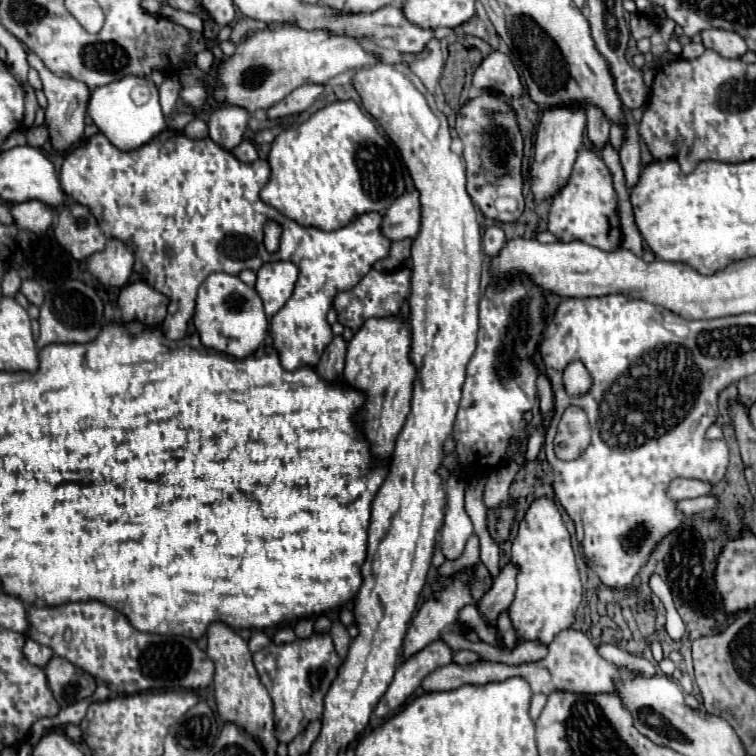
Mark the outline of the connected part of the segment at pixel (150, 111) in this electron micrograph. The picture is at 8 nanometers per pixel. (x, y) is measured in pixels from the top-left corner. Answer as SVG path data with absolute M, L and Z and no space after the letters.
M125 76L107 86L95 88L93 100L89 100L89 116L103 132L107 132L107 124L121 126L121 134L117 134L117 130L111 130L111 142L117 146L123 144L123 148L137 148L137 144L145 144L145 140L151 140L157 136L157 132L163 132L167 128L159 106L159 88L151 78L145 76Z

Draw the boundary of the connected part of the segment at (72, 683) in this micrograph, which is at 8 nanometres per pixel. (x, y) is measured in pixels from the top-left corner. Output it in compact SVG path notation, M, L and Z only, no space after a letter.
M61 656L49 660L45 674L59 706L69 706L95 694L95 678Z

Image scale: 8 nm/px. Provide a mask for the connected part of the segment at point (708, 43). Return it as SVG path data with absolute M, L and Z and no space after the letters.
M709 28L701 32L703 46L709 50L715 50L717 54L725 58L739 58L741 54L747 52L747 44L741 36L737 36L731 30L721 30L721 28Z

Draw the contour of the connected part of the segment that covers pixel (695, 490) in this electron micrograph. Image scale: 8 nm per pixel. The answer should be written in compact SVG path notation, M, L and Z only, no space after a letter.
M677 478L677 480L673 480L673 484L669 484L669 496L673 496L675 500L697 498L697 496L709 494L713 488L715 486L711 482L705 482L705 480L697 480L697 478Z

